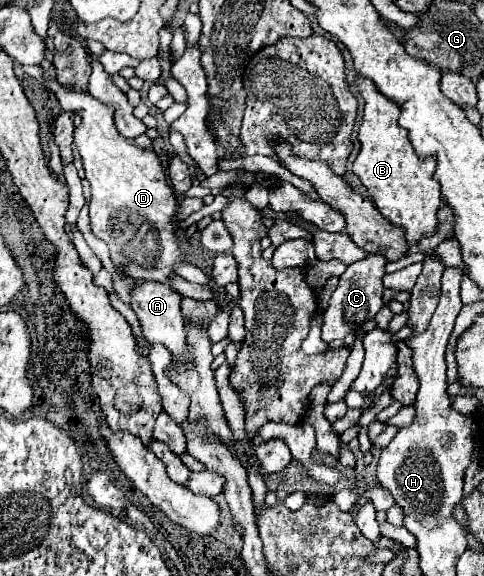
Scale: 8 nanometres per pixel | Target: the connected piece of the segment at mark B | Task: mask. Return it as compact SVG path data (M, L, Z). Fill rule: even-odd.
M357 78L357 86L361 96L365 98L365 110L363 124L359 128L361 152L353 162L353 174L367 188L381 216L393 226L401 226L405 230L407 246L419 244L421 238L437 234L439 222L437 210L441 206L441 186L437 186L437 180L433 178L433 158L417 158L407 130L397 126L399 110L395 102L389 102L387 98L383 98L383 94L377 94L377 88L373 88L367 78Z

